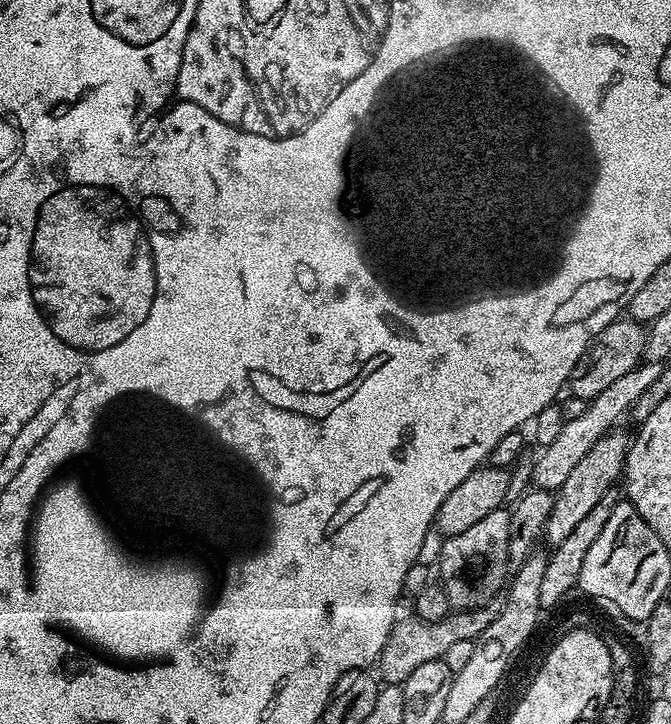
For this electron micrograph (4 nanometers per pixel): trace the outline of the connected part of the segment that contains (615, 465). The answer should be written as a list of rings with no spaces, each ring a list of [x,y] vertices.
[[[613,430],[598,438],[598,442],[594,442],[594,447],[581,458],[578,466],[574,466],[574,471],[567,476],[566,482],[562,482],[562,486],[556,489],[554,506],[550,510],[550,518],[546,518],[543,534],[543,539],[549,540],[549,545],[566,542],[566,538],[574,534],[578,522],[582,522],[582,518],[586,518],[586,514],[590,514],[590,510],[594,510],[594,506],[598,506],[598,502],[602,502],[602,498],[606,498],[606,494],[617,487],[624,474],[630,443],[630,436],[620,431]]]

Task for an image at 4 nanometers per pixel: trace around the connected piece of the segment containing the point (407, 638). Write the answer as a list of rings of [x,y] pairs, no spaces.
[[[493,602],[481,608],[473,608],[471,612],[453,611],[451,614],[443,616],[438,622],[429,622],[429,620],[419,618],[397,619],[392,626],[386,646],[380,651],[379,679],[384,684],[403,685],[404,680],[410,678],[410,674],[414,674],[414,670],[418,670],[418,666],[422,666],[422,662],[441,659],[446,654],[446,650],[450,650],[450,646],[454,646],[454,642],[475,640],[486,630],[486,626],[490,626],[490,622],[494,622],[494,618],[498,618],[499,613],[500,604]]]

